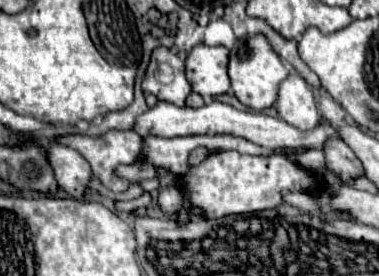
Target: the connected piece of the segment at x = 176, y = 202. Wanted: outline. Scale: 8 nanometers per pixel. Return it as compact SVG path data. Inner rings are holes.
M174 186L162 188L162 192L160 192L160 196L158 196L158 204L160 204L160 208L162 208L166 214L172 214L172 212L184 208L182 196L178 194L178 188L174 188Z

